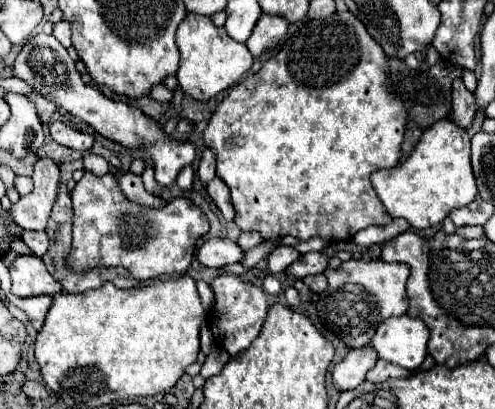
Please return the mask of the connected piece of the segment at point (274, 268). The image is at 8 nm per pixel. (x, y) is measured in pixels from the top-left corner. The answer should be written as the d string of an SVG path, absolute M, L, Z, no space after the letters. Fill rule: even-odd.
M277 246L271 254L269 254L269 272L271 274L281 274L285 272L301 254L293 248L293 246Z

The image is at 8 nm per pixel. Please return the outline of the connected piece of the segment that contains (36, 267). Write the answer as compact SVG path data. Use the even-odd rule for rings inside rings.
M35 254L17 256L15 262L9 266L9 274L11 274L11 292L15 296L21 298L39 294L55 296L57 292L63 292L61 284L47 272L43 260Z

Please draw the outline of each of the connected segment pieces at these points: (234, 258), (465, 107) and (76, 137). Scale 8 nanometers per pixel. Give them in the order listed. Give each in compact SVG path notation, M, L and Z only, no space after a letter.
M211 238L199 248L199 262L209 268L223 268L227 264L241 262L245 252L239 248L237 242L229 238Z
M461 78L453 80L453 112L451 122L461 124L463 128L469 128L475 118L475 102L473 92L469 92Z
M51 122L49 124L49 132L51 132L51 138L57 140L59 144L69 146L73 150L81 150L81 152L89 152L93 142L95 142L95 138L91 134L73 130L73 128L65 126L63 122Z

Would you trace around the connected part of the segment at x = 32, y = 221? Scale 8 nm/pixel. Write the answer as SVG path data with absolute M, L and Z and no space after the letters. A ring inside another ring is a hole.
M41 158L35 166L33 182L35 188L31 194L21 196L17 204L11 206L9 214L13 222L23 230L45 230L51 206L57 196L57 178L59 166L51 158Z

